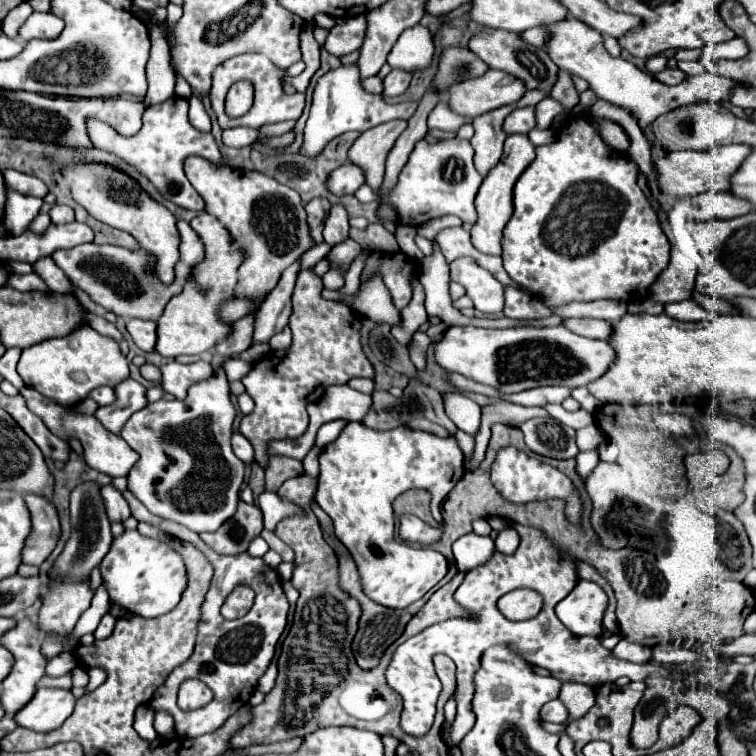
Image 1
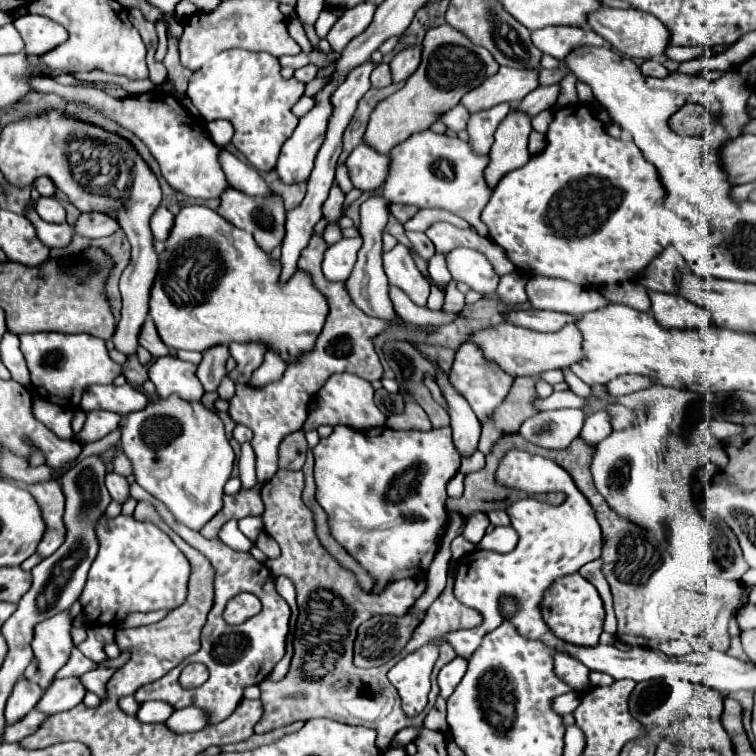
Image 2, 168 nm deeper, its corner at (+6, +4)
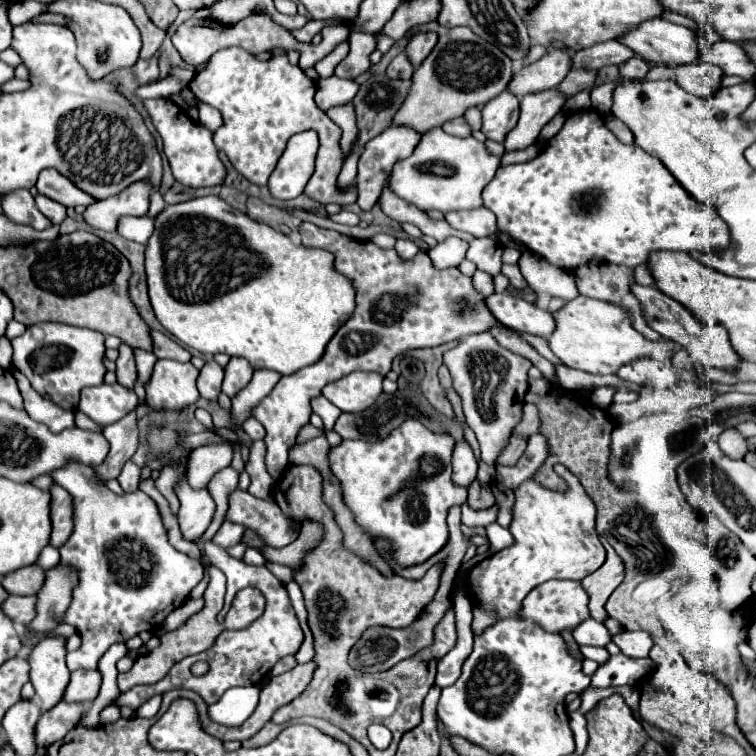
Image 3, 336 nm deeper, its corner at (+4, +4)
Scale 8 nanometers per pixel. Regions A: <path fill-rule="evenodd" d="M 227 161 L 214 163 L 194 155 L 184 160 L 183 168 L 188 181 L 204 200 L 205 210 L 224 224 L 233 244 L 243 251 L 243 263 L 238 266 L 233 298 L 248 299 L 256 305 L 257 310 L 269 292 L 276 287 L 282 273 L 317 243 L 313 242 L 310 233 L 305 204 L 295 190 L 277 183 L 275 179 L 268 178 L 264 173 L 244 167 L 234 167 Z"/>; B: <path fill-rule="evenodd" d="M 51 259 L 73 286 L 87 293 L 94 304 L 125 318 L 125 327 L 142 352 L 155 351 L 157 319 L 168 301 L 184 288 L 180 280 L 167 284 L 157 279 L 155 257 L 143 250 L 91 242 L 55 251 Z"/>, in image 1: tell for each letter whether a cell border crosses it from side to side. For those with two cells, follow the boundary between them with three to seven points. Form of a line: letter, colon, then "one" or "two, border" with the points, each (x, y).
A: one
B: two, border (125, 320), (134, 317), (156, 322)

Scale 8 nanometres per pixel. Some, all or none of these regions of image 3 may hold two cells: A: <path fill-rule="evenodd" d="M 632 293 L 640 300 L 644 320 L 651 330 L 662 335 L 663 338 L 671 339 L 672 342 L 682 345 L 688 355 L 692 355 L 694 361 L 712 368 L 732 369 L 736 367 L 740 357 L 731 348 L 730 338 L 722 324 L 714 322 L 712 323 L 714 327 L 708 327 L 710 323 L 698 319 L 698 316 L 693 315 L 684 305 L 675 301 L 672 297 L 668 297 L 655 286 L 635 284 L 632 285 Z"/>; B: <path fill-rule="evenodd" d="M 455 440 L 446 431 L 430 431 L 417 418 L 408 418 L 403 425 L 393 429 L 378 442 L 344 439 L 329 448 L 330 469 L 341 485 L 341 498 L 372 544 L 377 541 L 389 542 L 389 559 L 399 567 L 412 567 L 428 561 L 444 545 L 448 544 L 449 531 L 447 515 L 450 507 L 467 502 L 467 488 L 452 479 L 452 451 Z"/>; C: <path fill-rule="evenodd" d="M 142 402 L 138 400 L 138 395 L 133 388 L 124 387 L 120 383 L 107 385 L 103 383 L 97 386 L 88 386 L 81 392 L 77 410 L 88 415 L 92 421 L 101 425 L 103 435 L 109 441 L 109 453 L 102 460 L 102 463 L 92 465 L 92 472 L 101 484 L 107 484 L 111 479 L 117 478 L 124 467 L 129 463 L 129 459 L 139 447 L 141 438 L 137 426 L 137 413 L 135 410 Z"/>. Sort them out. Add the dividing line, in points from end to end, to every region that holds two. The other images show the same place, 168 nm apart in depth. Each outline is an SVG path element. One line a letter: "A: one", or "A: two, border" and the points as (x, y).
A: one
B: one
C: two, border (134, 411), (131, 410), (121, 418), (102, 427)

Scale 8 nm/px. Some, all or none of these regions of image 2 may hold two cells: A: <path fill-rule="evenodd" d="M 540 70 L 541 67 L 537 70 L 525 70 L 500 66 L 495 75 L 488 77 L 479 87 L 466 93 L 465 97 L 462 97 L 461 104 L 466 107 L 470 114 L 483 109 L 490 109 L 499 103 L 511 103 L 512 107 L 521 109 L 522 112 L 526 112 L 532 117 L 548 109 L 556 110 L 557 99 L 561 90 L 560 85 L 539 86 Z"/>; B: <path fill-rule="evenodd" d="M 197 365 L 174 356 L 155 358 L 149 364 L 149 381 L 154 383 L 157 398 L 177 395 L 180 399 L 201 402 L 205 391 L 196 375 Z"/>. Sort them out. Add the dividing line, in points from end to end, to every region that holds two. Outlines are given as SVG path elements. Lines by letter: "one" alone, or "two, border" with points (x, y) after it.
A: two, border (539, 86), (526, 94), (513, 106)
B: one

